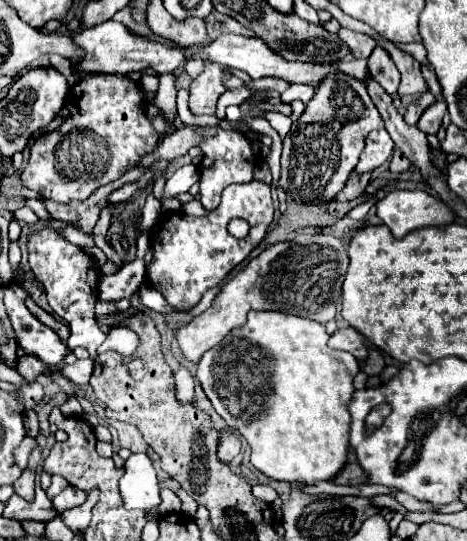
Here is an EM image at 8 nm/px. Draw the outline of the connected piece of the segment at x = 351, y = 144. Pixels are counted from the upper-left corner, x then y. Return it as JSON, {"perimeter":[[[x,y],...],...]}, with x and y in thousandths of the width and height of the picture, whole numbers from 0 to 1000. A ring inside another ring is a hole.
{"perimeter":[[[700,140],[606,259],[597,344],[636,373],[709,373],[756,318],[782,270],[782,251],[812,237],[820,237],[820,218],[777,152],[752,140]],[[717,218],[722,237],[713,237]]]}

